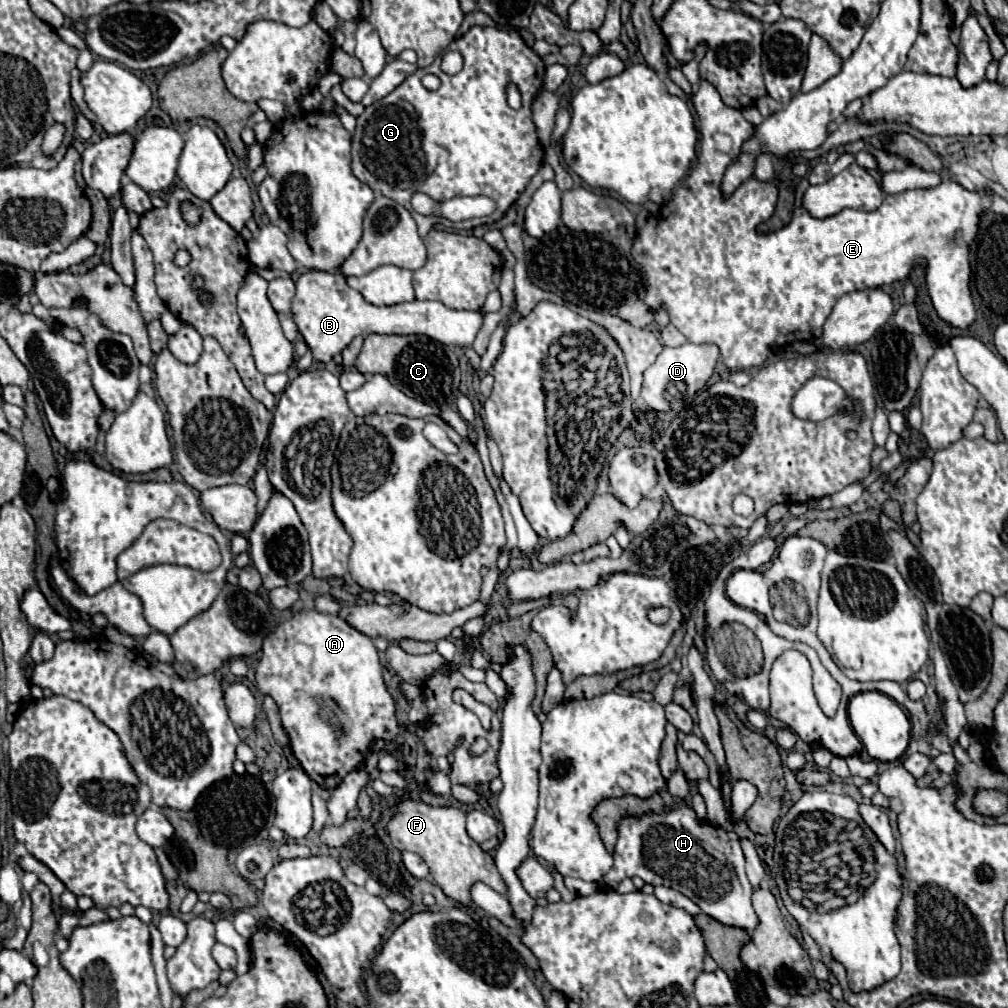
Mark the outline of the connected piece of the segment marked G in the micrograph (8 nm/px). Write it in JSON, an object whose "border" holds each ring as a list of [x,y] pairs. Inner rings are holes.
{"border":[[[471,27],[447,49],[459,51],[463,55],[463,69],[457,75],[445,75],[441,71],[441,59],[445,53],[439,53],[433,65],[415,71],[395,91],[367,107],[363,115],[357,117],[357,129],[351,141],[353,175],[359,181],[367,183],[373,191],[383,193],[385,197],[395,199],[399,205],[403,205],[415,219],[421,237],[425,237],[437,223],[449,229],[473,229],[477,225],[499,221],[505,215],[505,211],[519,199],[531,177],[541,169],[545,157],[531,113],[531,105],[535,101],[535,95],[541,91],[545,77],[545,65],[541,57],[531,47],[527,47],[527,43],[521,39],[517,31],[505,31],[497,27]],[[427,73],[433,73],[441,79],[441,87],[437,91],[427,91],[423,87],[421,75]],[[509,83],[513,83],[521,93],[521,109],[511,109],[507,103]],[[417,191],[429,195],[437,203],[449,201],[459,195],[487,195],[497,203],[497,209],[489,217],[453,223],[443,217],[415,213],[409,201],[411,195]]]}

